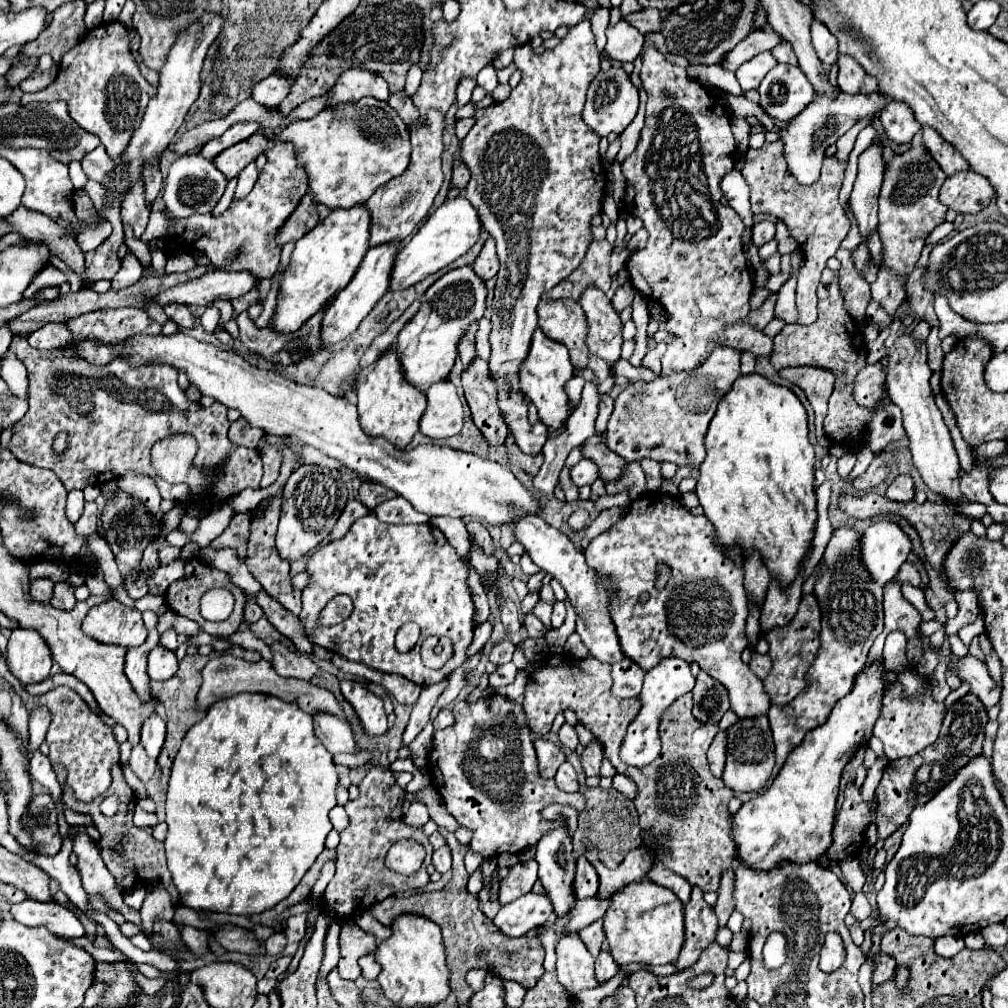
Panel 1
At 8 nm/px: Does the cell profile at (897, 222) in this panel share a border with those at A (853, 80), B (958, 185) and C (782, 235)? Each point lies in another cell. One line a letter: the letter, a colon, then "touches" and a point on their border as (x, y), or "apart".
A: apart
B: touches (938, 195)
C: apart

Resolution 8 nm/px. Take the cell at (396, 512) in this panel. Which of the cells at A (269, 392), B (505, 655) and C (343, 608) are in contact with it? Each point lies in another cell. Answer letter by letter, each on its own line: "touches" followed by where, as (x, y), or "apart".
A: touches (412, 505)
B: apart
C: apart

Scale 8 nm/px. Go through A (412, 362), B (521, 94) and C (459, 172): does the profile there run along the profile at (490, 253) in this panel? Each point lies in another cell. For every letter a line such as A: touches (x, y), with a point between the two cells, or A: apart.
A: touches (477, 273)
B: touches (496, 254)
C: apart

